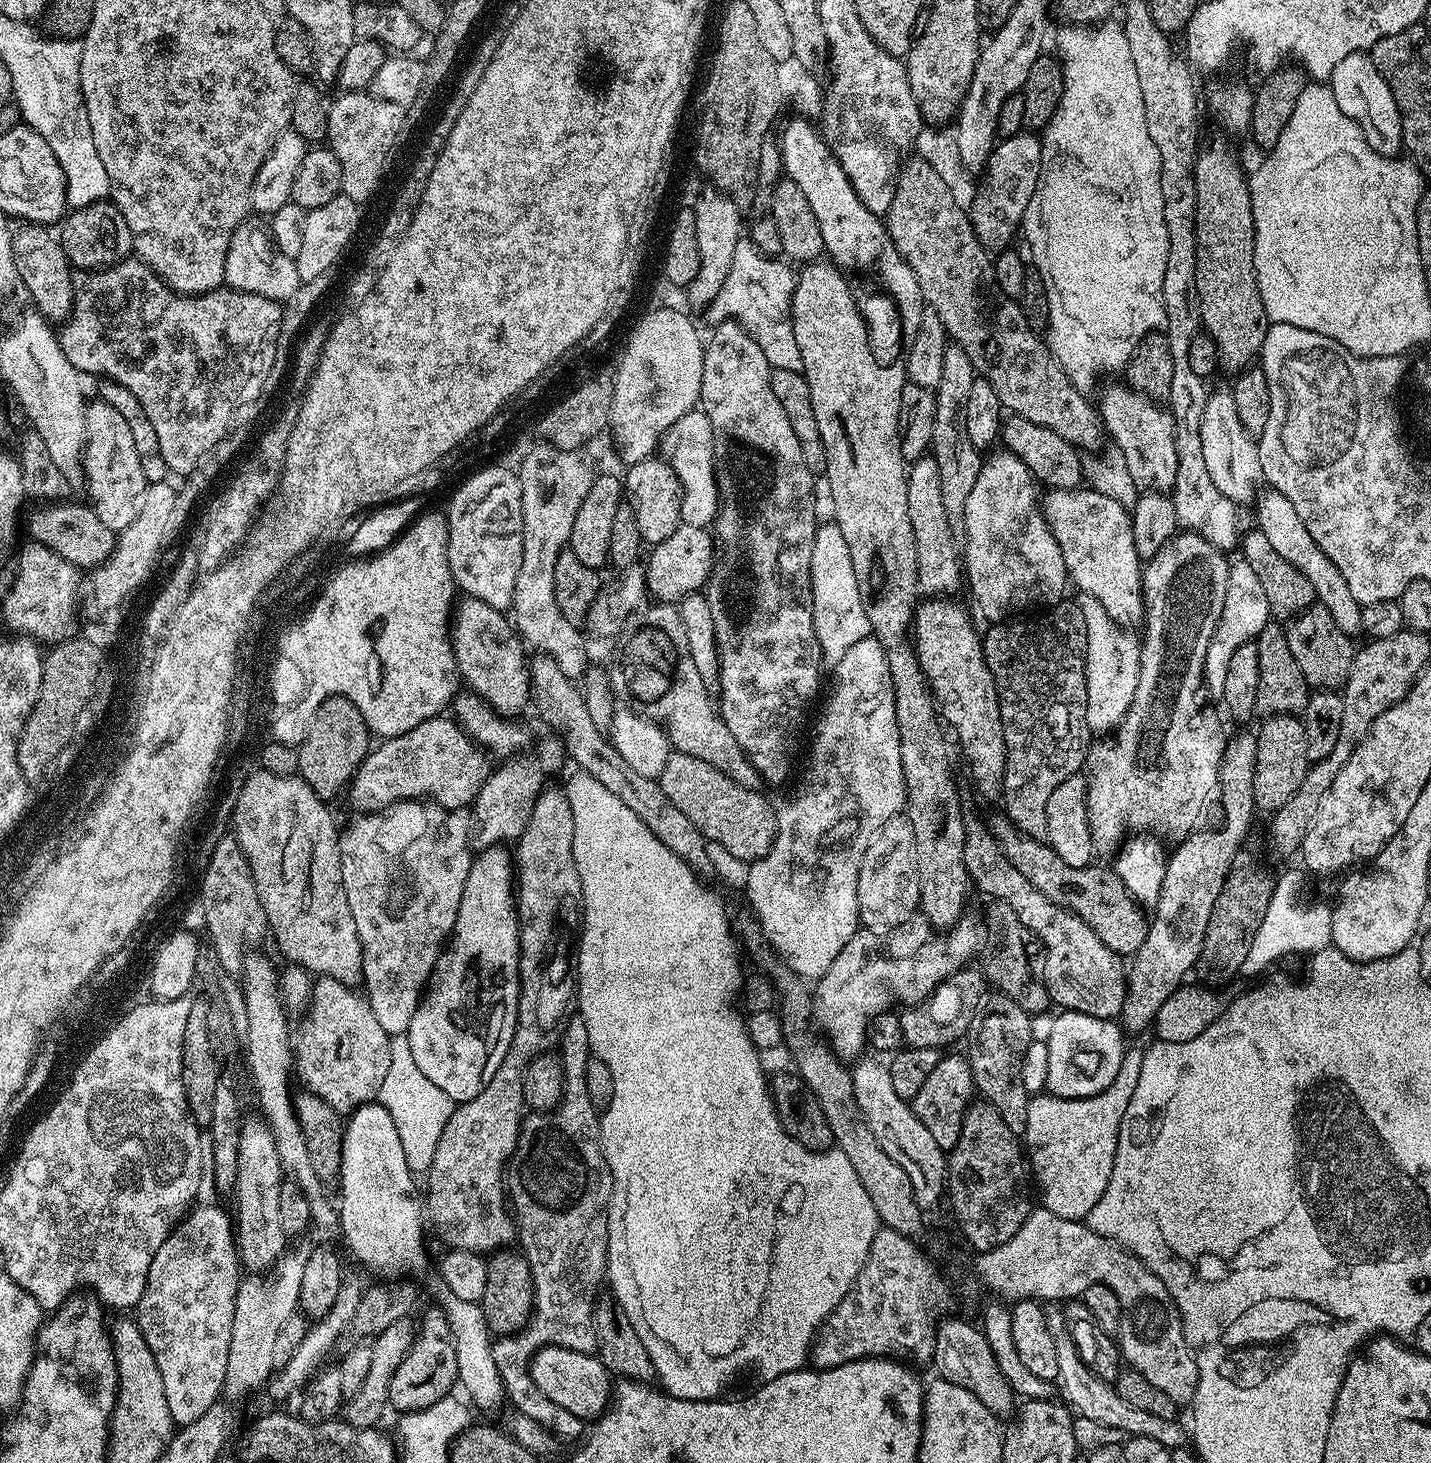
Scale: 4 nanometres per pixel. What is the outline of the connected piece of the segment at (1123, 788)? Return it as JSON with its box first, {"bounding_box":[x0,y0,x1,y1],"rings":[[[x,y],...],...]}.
{"bounding_box":[1086,531,1229,853],"rings":[[[1181,531],[1173,536],[1170,542],[1166,542],[1166,546],[1162,546],[1162,550],[1158,550],[1158,554],[1154,554],[1152,560],[1147,561],[1143,565],[1144,619],[1142,621],[1142,629],[1144,628],[1144,640],[1142,636],[1142,643],[1138,648],[1138,671],[1136,673],[1134,702],[1130,702],[1130,706],[1124,715],[1124,721],[1116,725],[1113,736],[1101,739],[1104,740],[1101,744],[1096,742],[1089,747],[1088,759],[1086,761],[1088,821],[1090,822],[1092,847],[1097,853],[1112,851],[1112,853],[1115,853],[1125,839],[1124,831],[1127,828],[1133,828],[1131,831],[1136,834],[1165,832],[1166,835],[1173,836],[1173,841],[1179,842],[1183,840],[1185,836],[1189,835],[1199,825],[1196,823],[1200,820],[1200,811],[1203,810],[1204,803],[1208,800],[1208,795],[1211,792],[1213,795],[1217,791],[1220,782],[1220,767],[1224,758],[1226,735],[1224,736],[1223,730],[1220,729],[1220,724],[1216,721],[1215,714],[1203,712],[1200,709],[1200,687],[1204,684],[1204,663],[1208,660],[1208,647],[1212,644],[1212,636],[1215,637],[1217,635],[1218,618],[1222,614],[1222,606],[1226,602],[1226,582],[1228,581],[1229,563],[1229,557],[1221,552],[1219,548],[1215,548],[1210,542],[1206,542],[1206,538],[1202,538],[1193,532]]]}

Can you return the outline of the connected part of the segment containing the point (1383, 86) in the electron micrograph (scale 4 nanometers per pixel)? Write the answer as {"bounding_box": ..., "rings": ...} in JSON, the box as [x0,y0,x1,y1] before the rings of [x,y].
{"bounding_box":[1330,52,1402,158],"rings":[[[1355,52],[1342,58],[1338,66],[1334,66],[1330,77],[1330,87],[1334,94],[1334,102],[1338,102],[1338,110],[1346,114],[1364,132],[1366,142],[1378,153],[1389,158],[1401,155],[1402,118],[1398,110],[1398,102],[1394,102],[1394,94],[1382,78],[1378,66],[1374,66],[1368,52]]]}

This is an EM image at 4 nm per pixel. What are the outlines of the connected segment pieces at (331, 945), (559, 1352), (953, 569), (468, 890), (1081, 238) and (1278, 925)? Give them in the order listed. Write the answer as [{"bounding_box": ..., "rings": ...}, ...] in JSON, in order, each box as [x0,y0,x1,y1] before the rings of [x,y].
[{"bounding_box":[231,770,364,989],"rings":[[[256,770],[249,775],[237,796],[236,805],[233,808],[231,817],[231,827],[234,830],[234,837],[240,844],[241,852],[249,866],[249,872],[253,878],[253,884],[260,899],[261,909],[265,912],[268,920],[271,939],[276,939],[276,944],[280,947],[282,955],[288,959],[287,963],[292,966],[299,966],[308,969],[309,973],[317,977],[329,976],[338,982],[342,982],[350,989],[355,989],[364,978],[364,959],[362,958],[362,944],[358,942],[358,926],[354,926],[354,914],[350,914],[350,902],[346,902],[346,890],[342,882],[342,870],[340,869],[340,835],[336,830],[336,820],[332,817],[332,812],[325,801],[320,800],[314,790],[310,790],[308,783],[299,776],[279,776],[273,772]]]},{"bounding_box":[529,1344,610,1421],"rings":[[[548,1344],[533,1354],[529,1372],[534,1384],[546,1398],[550,1398],[555,1405],[570,1410],[570,1414],[574,1414],[579,1420],[595,1421],[609,1407],[610,1373],[600,1357],[593,1353],[578,1353]]]},{"bounding_box":[906,454,962,598],"rings":[[[931,454],[915,460],[907,469],[908,489],[906,502],[910,502],[910,526],[914,526],[914,546],[918,550],[918,582],[920,592],[928,598],[948,598],[962,588],[962,552],[958,547],[957,533],[946,518],[946,506],[942,506],[942,481],[938,479],[938,462]]]},{"bounding_box":[407,846,520,1104],"rings":[[[493,846],[483,849],[473,859],[470,866],[470,874],[466,874],[466,886],[462,890],[462,902],[458,902],[458,918],[452,927],[452,934],[447,941],[446,947],[440,953],[438,962],[432,971],[432,977],[420,997],[420,1005],[414,1010],[414,1018],[410,1018],[410,1026],[407,1030],[407,1037],[410,1044],[410,1051],[414,1056],[414,1062],[426,1078],[430,1078],[439,1090],[442,1090],[456,1104],[465,1104],[470,1098],[478,1098],[482,1090],[494,1078],[494,1070],[502,1066],[502,1058],[506,1058],[506,1050],[514,1038],[516,1029],[516,1015],[518,1014],[518,1002],[520,1001],[520,919],[516,916],[516,889],[514,887],[514,856],[504,846]]]},{"bounding_box":[1022,22,1168,390],"rings":[[[1104,22],[1099,26],[1064,26],[1057,38],[1060,47],[1058,59],[1064,65],[1064,93],[1062,102],[1058,102],[1058,110],[1050,124],[1042,129],[1040,142],[1040,177],[1038,186],[1030,198],[1030,206],[1026,206],[1026,214],[1022,225],[1022,236],[1028,239],[1028,248],[1032,251],[1031,263],[1040,271],[1046,282],[1046,298],[1050,318],[1046,329],[1046,343],[1054,354],[1056,361],[1062,366],[1064,373],[1072,379],[1072,383],[1081,390],[1088,390],[1092,379],[1100,371],[1116,372],[1127,368],[1138,342],[1146,338],[1146,334],[1158,332],[1166,327],[1166,310],[1160,306],[1162,298],[1162,277],[1166,274],[1166,258],[1168,257],[1168,239],[1166,238],[1166,218],[1162,214],[1162,174],[1158,146],[1154,146],[1154,138],[1150,138],[1150,130],[1146,130],[1146,106],[1142,102],[1142,89],[1138,86],[1138,70],[1134,70],[1134,58],[1130,56],[1130,42],[1126,42],[1126,34],[1119,23]]]},{"bounding_box":[1242,869,1332,975],"rings":[[[1301,869],[1298,870],[1286,871],[1282,876],[1282,882],[1279,881],[1275,885],[1264,921],[1255,935],[1244,963],[1242,970],[1245,975],[1258,974],[1288,954],[1307,955],[1331,945],[1332,909],[1327,903],[1312,902],[1306,906],[1302,902],[1305,873]]]}]

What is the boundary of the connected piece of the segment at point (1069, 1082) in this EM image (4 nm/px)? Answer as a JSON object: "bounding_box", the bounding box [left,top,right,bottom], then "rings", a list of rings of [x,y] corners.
{"bounding_box":[1046,1010,1126,1099],"rings":[[[1067,1010],[1061,1011],[1059,1014],[1061,1016],[1049,1026],[1048,1033],[1046,1033],[1050,1050],[1048,1072],[1046,1073],[1047,1091],[1062,1099],[1080,1099],[1086,1098],[1088,1095],[1096,1095],[1114,1082],[1115,1074],[1122,1063],[1122,1056],[1126,1049],[1125,1033],[1116,1020],[1103,1020],[1094,1018],[1090,1014]]]}

